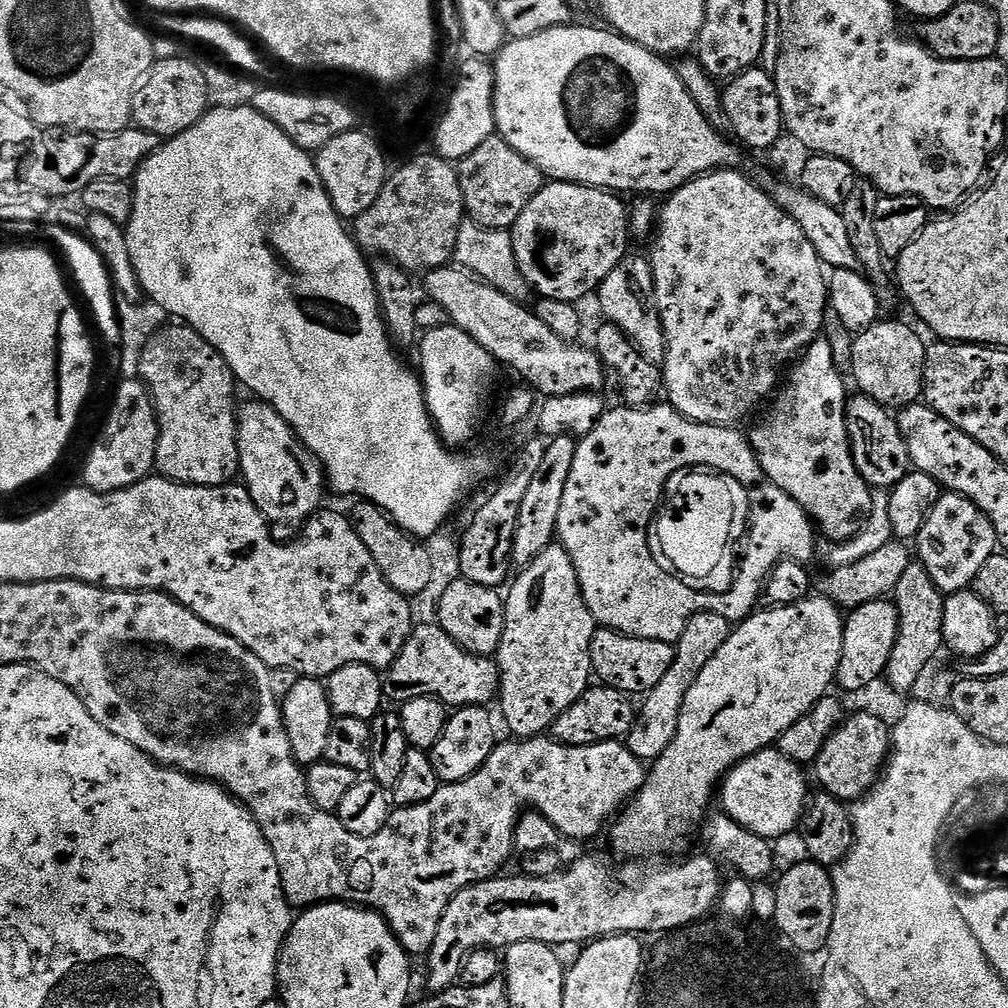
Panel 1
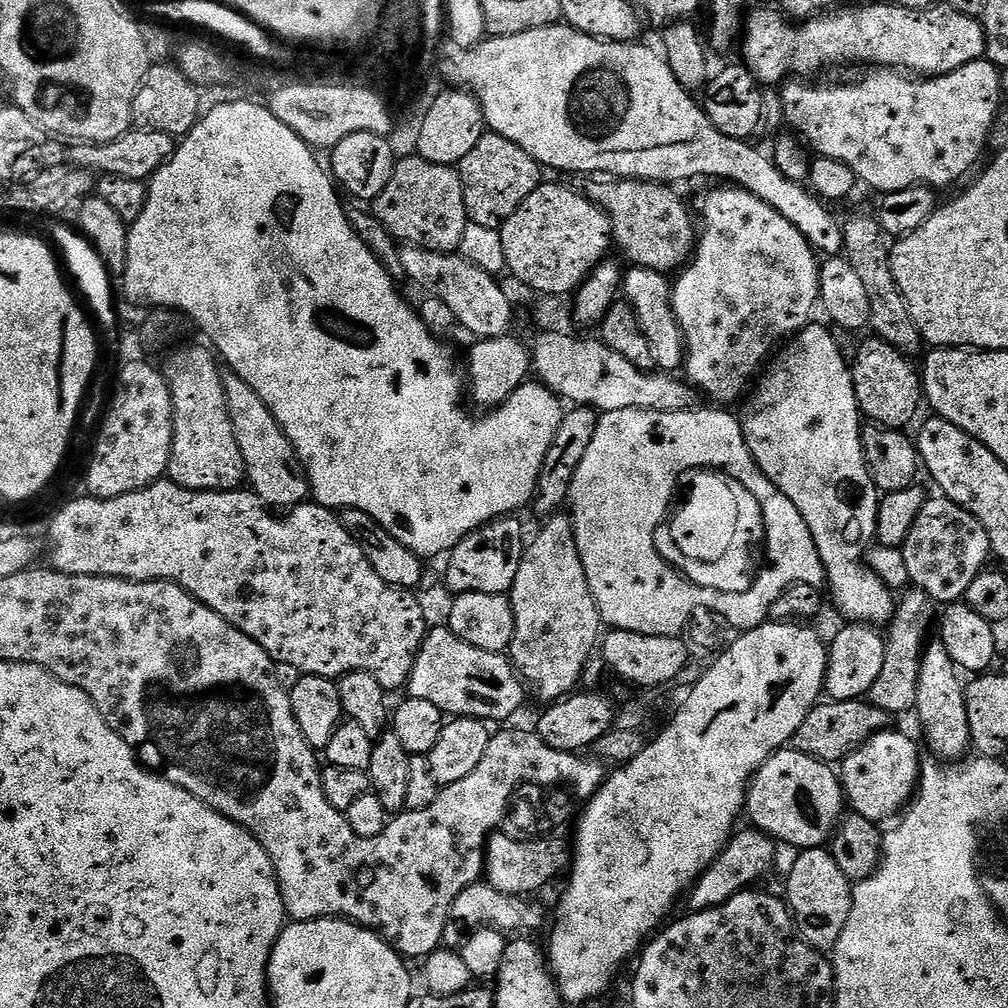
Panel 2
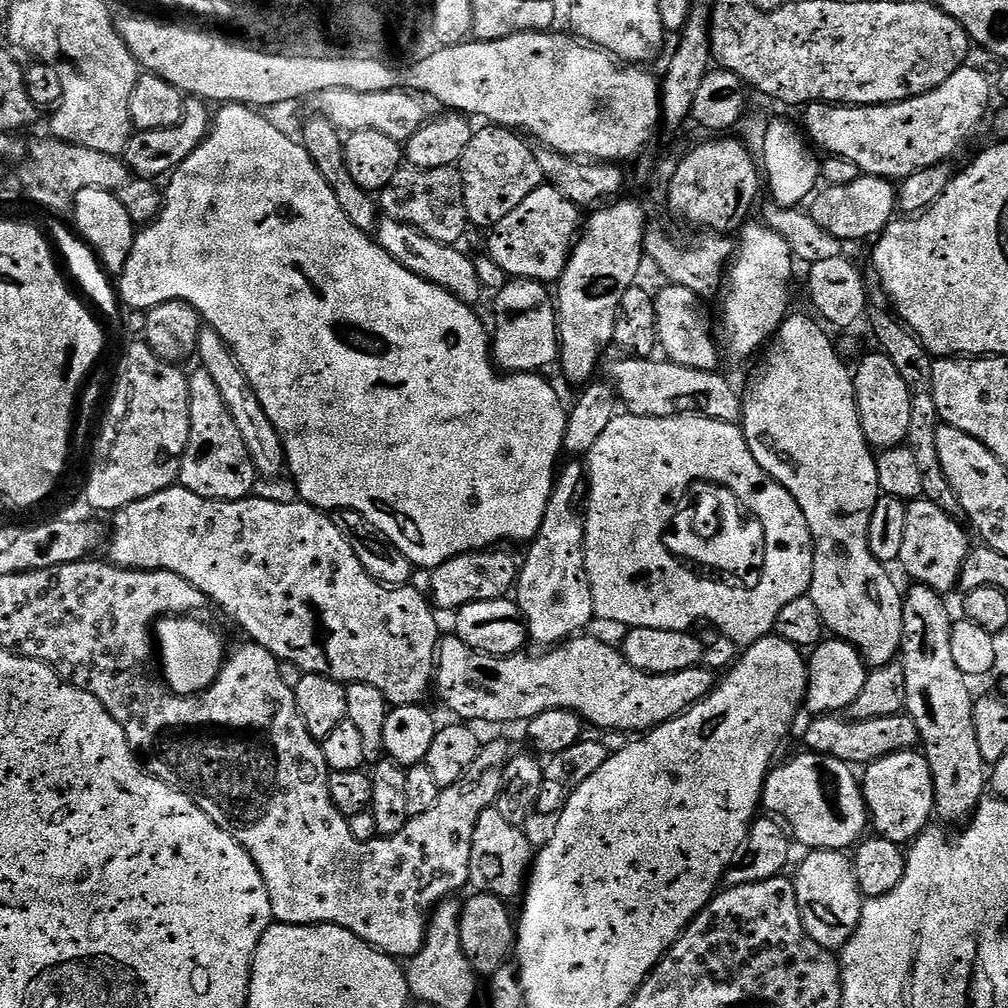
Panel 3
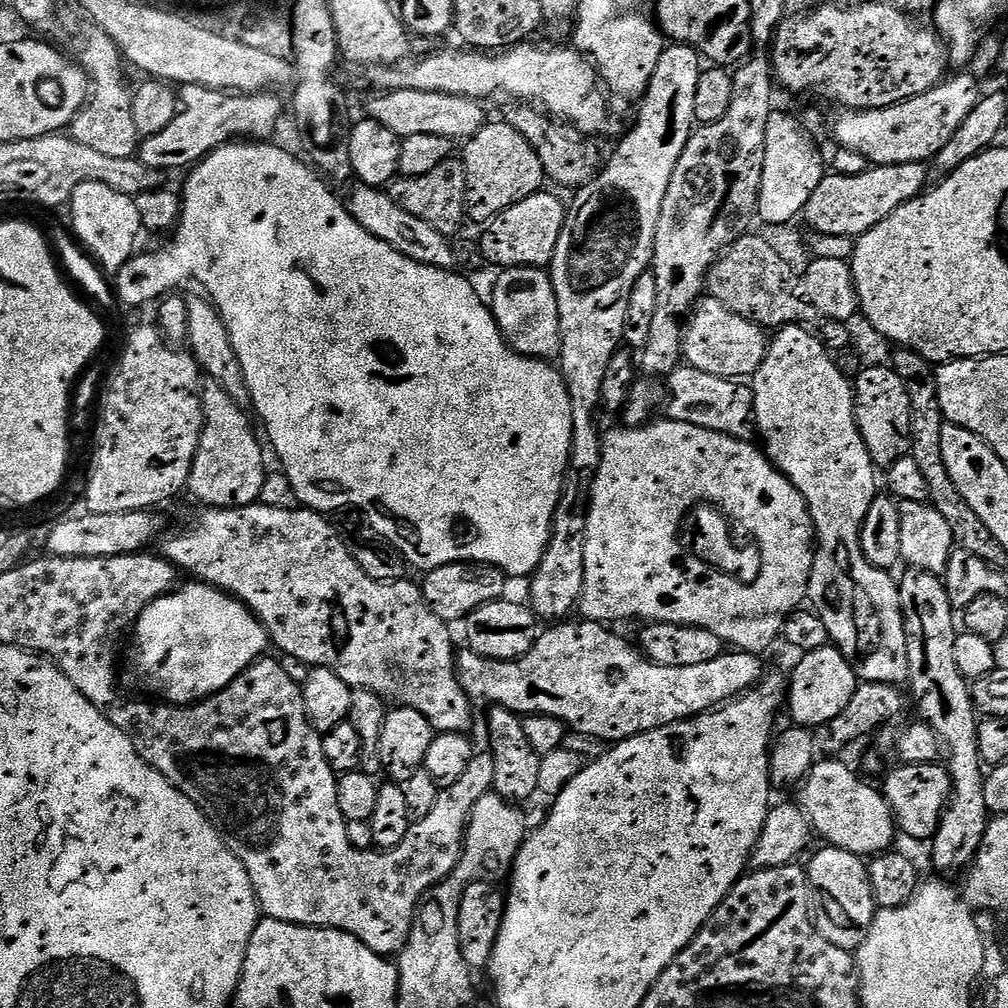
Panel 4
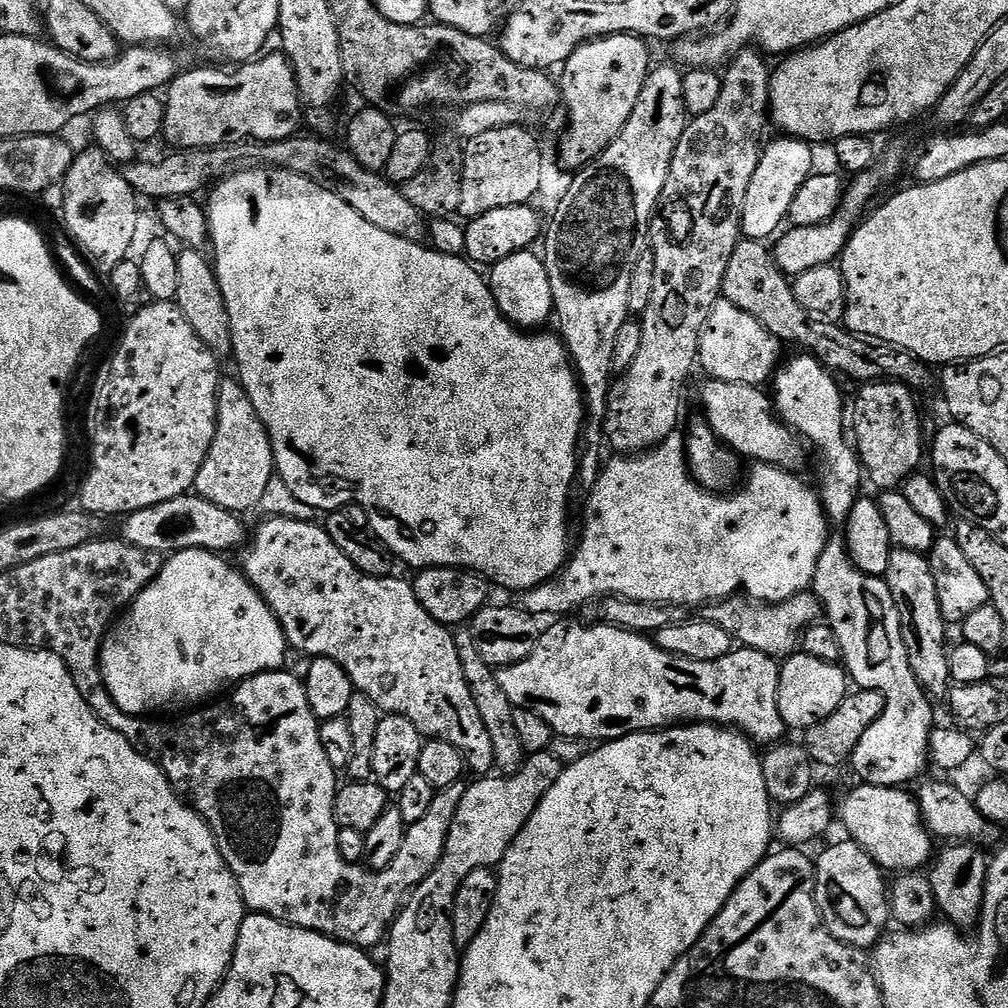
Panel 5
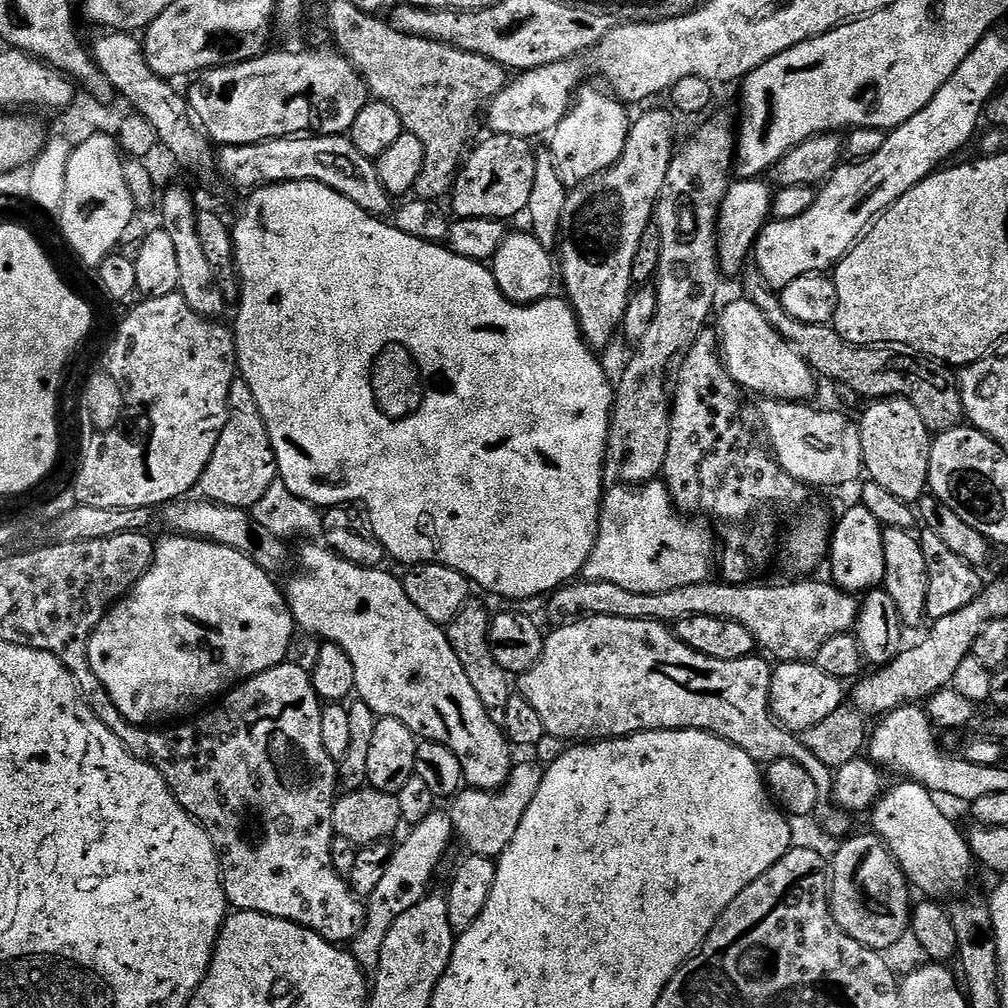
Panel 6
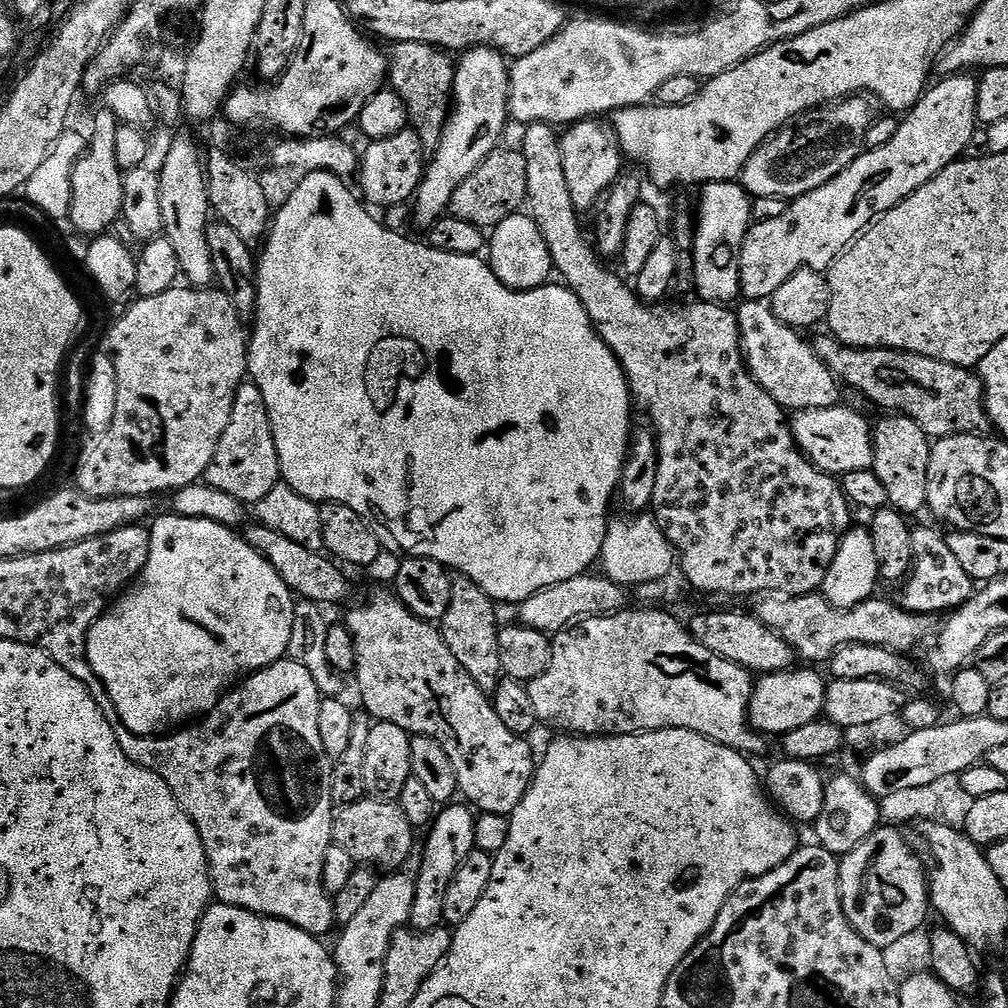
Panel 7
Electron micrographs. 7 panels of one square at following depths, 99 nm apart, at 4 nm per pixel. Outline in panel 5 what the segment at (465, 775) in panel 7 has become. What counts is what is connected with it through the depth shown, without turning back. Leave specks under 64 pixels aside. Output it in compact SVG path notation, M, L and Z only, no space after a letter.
M271 517L263 523L257 532L255 529L251 533L243 549L242 571L278 618L289 649L309 658L321 656L338 662L338 666L350 674L353 689L366 694L370 702L380 707L381 713L410 718L425 738L450 742L450 746L462 754L465 765L476 771L477 777L489 775L496 767L494 745L486 731L486 722L482 722L482 714L478 714L478 706L474 706L474 694L470 694L470 686L466 686L455 635L422 610L411 583L407 579L396 580L395 575L367 576L360 572L354 562L334 546L334 538L330 538L319 523L286 517Z

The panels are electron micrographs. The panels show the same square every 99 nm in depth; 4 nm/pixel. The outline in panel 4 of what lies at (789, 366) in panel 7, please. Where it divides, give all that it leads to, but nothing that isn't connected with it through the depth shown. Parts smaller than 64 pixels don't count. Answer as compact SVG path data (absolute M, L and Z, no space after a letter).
M705 295L687 321L682 356L687 367L706 370L706 374L714 374L727 380L751 378L758 366L762 366L769 343L769 337L760 325L726 310L722 302Z

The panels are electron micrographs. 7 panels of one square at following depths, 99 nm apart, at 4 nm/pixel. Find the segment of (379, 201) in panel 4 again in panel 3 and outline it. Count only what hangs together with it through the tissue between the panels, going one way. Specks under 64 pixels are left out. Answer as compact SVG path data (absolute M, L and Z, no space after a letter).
M384 218L378 224L378 242L383 248L392 255L402 266L408 270L434 282L443 288L449 288L450 291L465 300L467 304L475 305L476 299L482 292L482 285L475 274L475 268L472 265L473 257L471 255L463 256L459 247L451 244L443 244L437 240L431 240L429 236L424 236L412 224L403 224L400 220L391 220Z

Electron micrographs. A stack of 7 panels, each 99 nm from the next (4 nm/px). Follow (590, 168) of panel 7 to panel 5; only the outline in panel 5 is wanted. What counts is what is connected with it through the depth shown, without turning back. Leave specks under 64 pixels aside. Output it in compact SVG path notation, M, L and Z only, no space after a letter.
M604 36L574 50L574 54L570 54L563 64L561 72L564 73L558 76L558 83L564 106L568 109L568 123L559 140L560 160L566 167L579 170L594 163L616 141L618 134L622 134L630 114L634 114L634 106L650 71L647 47L649 45L638 36Z

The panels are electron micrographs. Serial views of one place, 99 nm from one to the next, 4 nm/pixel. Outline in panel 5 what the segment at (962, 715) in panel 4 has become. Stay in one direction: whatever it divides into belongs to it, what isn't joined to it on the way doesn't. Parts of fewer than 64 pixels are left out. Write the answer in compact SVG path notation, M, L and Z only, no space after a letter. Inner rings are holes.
M893 547L886 579L890 586L890 594L894 594L894 602L898 606L906 654L910 658L910 666L918 682L929 697L947 697L952 678L948 665L950 652L947 647L944 649L946 625L938 604L938 590L934 586L934 574L928 565L928 556L905 548ZM956 842L944 846L941 852L939 849L938 855L931 861L927 877L930 886L934 886L939 915L957 930L975 929L981 923L980 911L985 911L986 908L984 887L988 881L990 863L989 853L984 852L987 851L975 842Z

